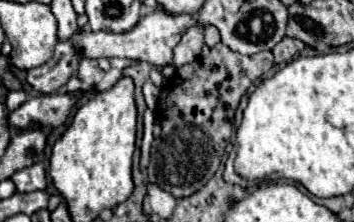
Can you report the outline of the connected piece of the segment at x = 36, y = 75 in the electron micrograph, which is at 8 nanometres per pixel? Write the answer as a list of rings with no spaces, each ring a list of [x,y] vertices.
[[[69,41],[57,43],[51,61],[27,71],[27,83],[37,93],[55,93],[77,71],[81,59],[81,53],[73,53],[73,45],[69,45]]]

